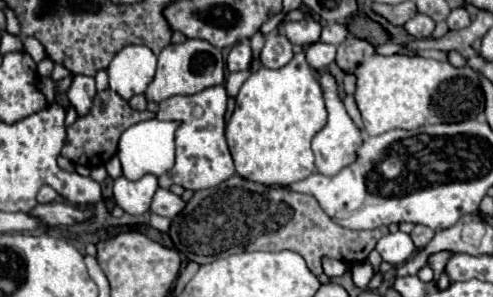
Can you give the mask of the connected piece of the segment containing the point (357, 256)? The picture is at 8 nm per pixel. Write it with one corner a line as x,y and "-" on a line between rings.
239,176
221,182
215,188
199,190
187,202
185,210
173,218
169,236
175,248
193,262
209,264
231,254
249,250
281,252
293,250
303,256
307,268
319,276
321,258
337,258
343,262
363,262
375,248
379,238
389,230
385,226
371,232
347,230
335,224
309,194
299,194
283,188
269,188

